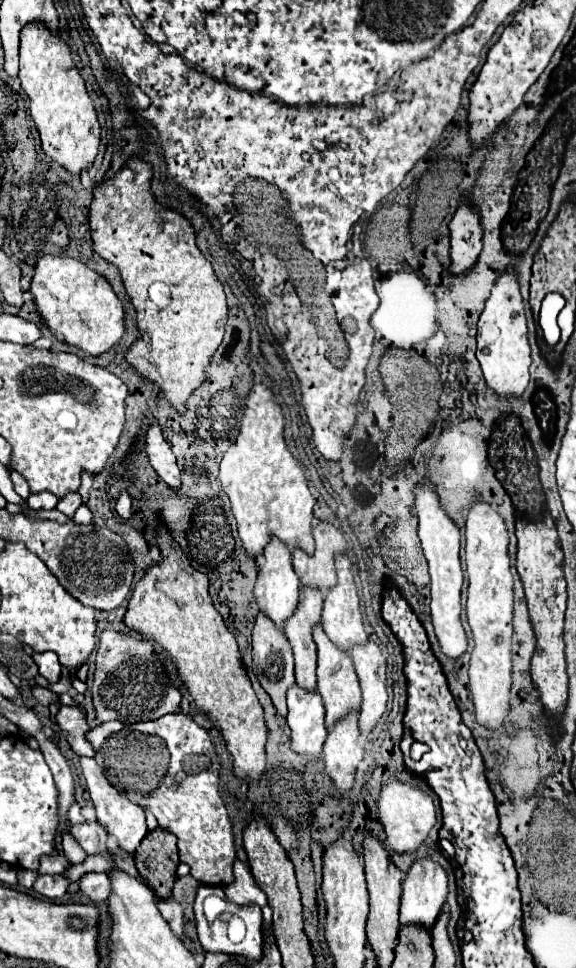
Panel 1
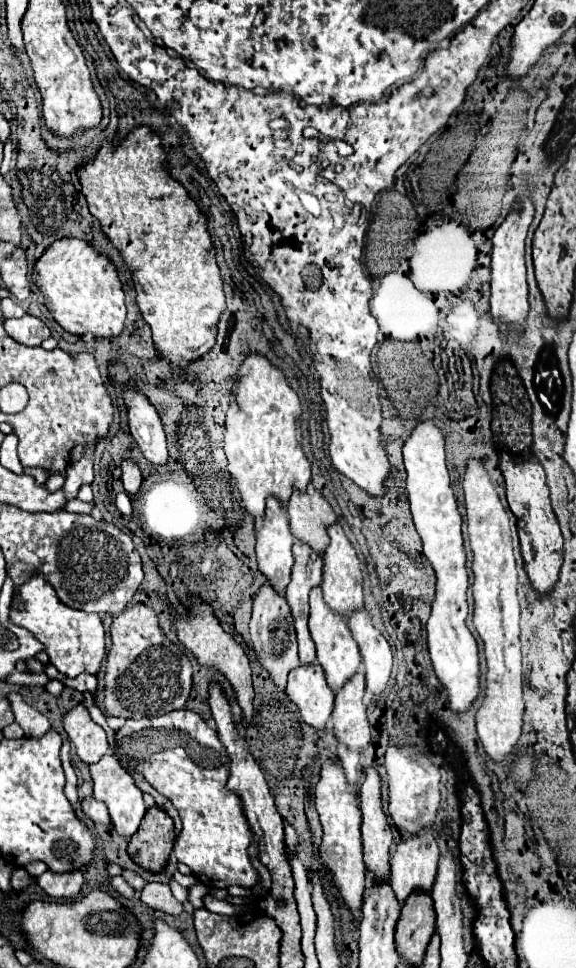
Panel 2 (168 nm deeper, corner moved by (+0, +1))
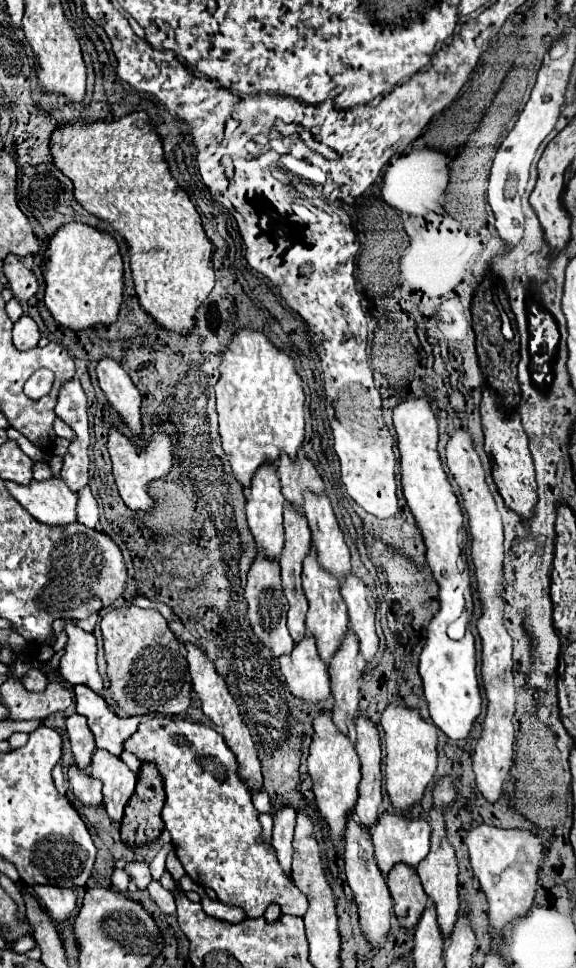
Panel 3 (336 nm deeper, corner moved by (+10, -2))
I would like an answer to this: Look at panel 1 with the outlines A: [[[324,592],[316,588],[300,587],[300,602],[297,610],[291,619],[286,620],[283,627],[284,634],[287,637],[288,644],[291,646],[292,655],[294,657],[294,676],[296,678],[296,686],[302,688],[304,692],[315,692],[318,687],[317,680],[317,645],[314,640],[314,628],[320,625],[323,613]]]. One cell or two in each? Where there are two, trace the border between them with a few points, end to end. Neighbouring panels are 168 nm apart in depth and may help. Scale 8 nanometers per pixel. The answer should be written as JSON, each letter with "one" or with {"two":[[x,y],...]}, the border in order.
{"A":"one"}

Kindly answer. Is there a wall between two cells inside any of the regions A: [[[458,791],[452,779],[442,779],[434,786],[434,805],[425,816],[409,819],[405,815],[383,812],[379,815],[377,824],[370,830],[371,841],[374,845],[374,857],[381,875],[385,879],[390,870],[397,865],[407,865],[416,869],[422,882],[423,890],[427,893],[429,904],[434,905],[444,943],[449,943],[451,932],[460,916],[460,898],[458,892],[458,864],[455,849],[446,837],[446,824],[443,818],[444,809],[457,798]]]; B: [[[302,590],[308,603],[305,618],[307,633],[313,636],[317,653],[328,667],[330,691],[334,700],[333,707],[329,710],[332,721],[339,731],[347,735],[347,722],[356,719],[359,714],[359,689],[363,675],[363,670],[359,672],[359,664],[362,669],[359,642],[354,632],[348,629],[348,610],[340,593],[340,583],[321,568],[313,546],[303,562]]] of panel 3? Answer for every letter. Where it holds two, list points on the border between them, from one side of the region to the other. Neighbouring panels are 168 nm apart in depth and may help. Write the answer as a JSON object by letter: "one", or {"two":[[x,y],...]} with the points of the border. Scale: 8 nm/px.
{"A":{"two":[[428,817],[430,826],[429,850],[416,868]]},"B":{"two":[[348,629],[341,645],[329,660],[328,666]]}}

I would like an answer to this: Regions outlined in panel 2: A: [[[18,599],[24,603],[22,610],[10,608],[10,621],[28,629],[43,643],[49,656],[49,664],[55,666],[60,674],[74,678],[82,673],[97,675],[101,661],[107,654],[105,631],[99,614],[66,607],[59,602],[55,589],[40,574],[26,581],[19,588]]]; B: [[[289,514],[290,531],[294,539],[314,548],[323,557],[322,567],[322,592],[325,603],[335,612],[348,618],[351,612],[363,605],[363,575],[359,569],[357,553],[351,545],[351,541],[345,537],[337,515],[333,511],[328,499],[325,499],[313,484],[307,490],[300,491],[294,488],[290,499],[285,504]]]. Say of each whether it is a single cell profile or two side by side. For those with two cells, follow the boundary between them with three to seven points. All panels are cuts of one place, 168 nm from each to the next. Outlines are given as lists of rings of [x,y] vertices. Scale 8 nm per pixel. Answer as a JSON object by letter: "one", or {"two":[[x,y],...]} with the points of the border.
{"A":"one","B":{"two":[[335,523],[330,523],[326,527],[327,544],[323,549],[323,553]]}}

